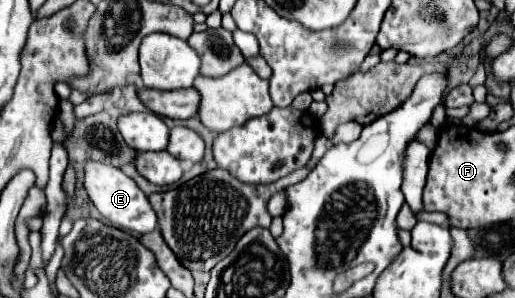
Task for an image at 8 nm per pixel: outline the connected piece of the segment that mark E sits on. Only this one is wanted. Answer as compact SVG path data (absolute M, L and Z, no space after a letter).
M88 161L86 175L84 175L84 187L88 191L90 201L98 207L100 215L110 221L112 227L124 229L124 231L132 231L132 233L138 233L138 235L152 233L156 229L158 219L156 219L156 213L152 211L152 207L148 203L148 197L118 167L112 167L112 165L106 165L106 163Z

